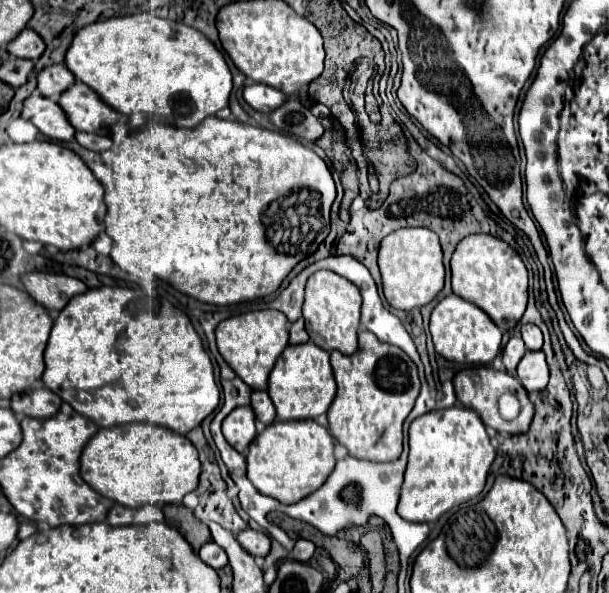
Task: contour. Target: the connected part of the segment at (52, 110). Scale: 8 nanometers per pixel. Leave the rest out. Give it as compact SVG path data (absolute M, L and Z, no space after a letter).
M39 91L25 99L21 117L31 121L49 139L71 141L75 137L75 129L71 127L65 111L53 99L43 97Z

